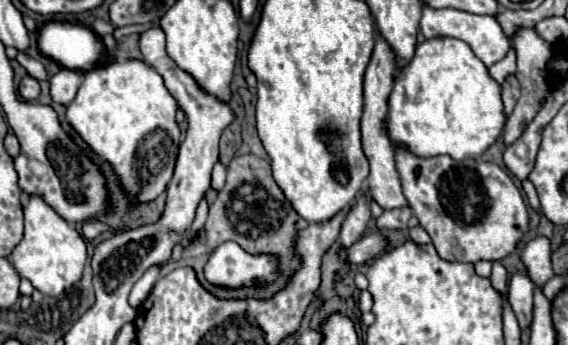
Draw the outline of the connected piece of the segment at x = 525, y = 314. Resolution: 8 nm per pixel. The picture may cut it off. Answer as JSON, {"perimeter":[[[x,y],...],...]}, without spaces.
{"perimeter":[[[522,270],[510,278],[508,284],[508,302],[512,310],[516,312],[516,318],[520,322],[520,328],[528,326],[532,322],[532,300],[534,300],[536,284],[530,280],[528,272]]]}

